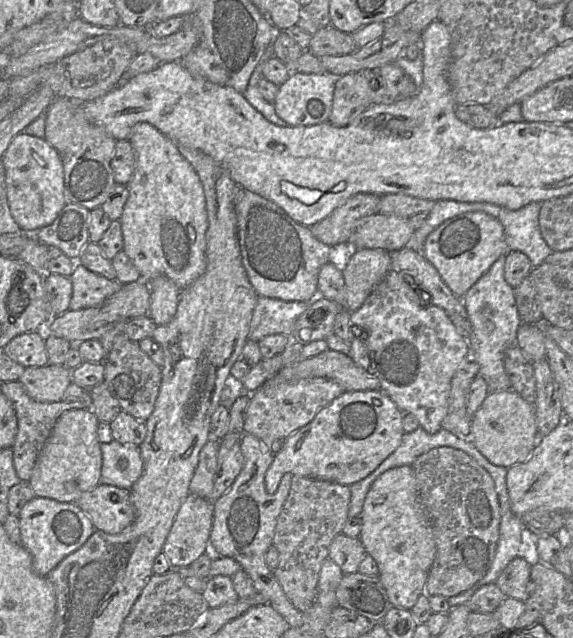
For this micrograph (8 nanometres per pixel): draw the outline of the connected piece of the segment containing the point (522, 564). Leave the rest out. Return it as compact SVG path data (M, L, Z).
M522 557L514 558L494 582L505 597L525 602L530 595L531 565Z

